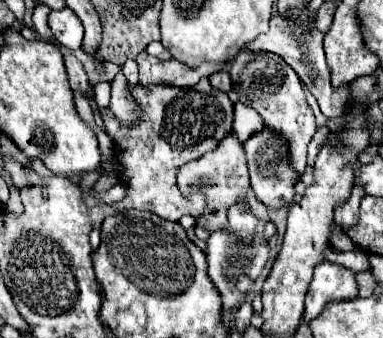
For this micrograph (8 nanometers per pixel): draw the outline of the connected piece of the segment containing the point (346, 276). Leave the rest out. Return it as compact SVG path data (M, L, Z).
M321 261L313 269L313 279L309 283L309 291L305 297L305 313L303 319L311 321L315 319L325 303L329 301L343 301L343 299L355 299L359 293L355 273L343 265Z

